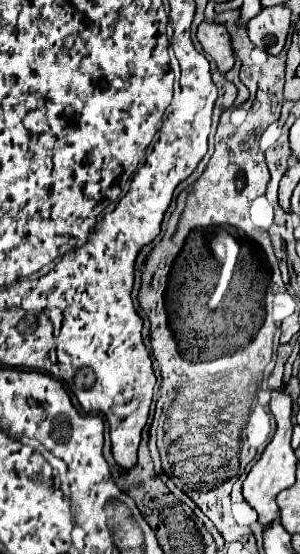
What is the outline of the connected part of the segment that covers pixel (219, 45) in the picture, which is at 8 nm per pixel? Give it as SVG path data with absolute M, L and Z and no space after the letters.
M202 21L198 25L196 37L198 37L202 49L216 61L216 67L220 73L226 73L232 69L234 53L230 47L230 35L224 25L218 25L214 21L212 23Z

